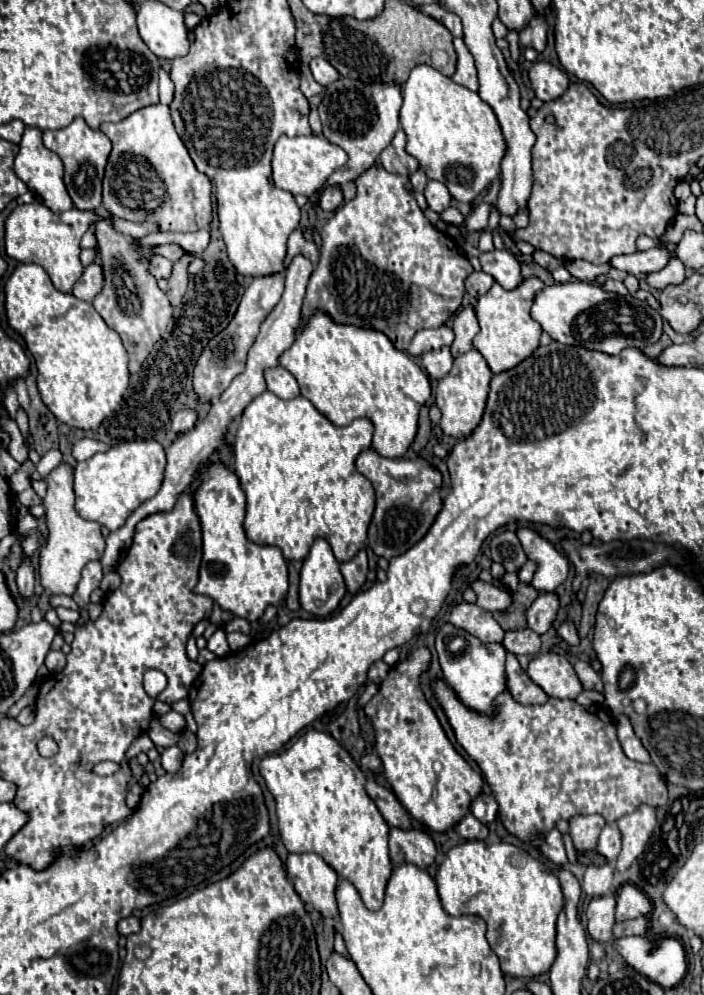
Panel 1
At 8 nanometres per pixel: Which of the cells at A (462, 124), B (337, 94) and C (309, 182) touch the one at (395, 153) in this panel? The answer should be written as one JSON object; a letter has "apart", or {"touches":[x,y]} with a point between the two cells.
{"A":{"touches":[406,150]},"B":{"touches":[388,146]},"C":"apart"}

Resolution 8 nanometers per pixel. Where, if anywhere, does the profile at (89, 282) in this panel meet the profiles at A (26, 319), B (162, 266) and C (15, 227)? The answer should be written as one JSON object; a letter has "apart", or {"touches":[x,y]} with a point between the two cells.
{"A":{"touches":[80,299]},"B":"apart","C":{"touches":[77,280]}}

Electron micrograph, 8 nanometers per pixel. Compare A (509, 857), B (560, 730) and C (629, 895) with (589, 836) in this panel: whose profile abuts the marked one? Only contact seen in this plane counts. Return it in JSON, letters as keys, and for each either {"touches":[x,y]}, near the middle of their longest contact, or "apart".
{"A":"apart","B":{"touches":[589,814]},"C":"apart"}

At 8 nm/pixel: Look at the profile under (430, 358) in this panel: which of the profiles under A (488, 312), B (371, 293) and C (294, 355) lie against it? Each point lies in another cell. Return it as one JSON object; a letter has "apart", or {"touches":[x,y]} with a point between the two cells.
{"A":"apart","B":"apart","C":{"touches":[426,373]}}

